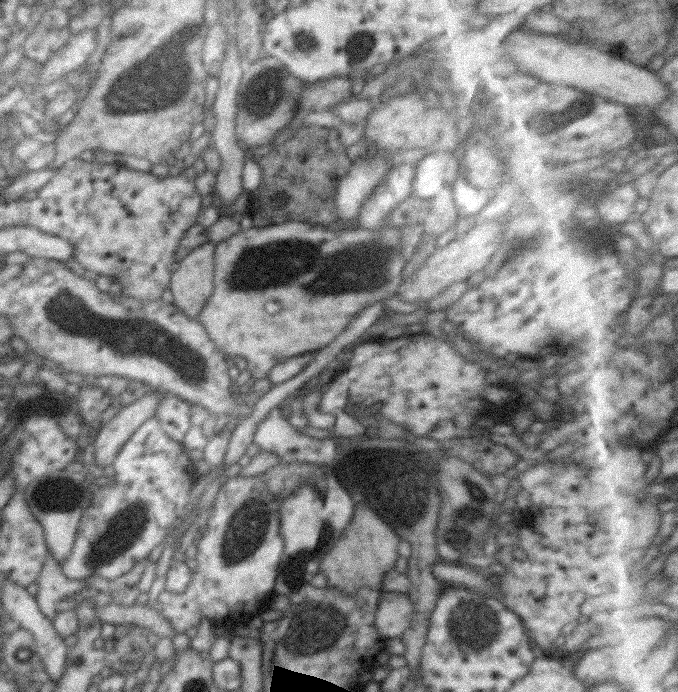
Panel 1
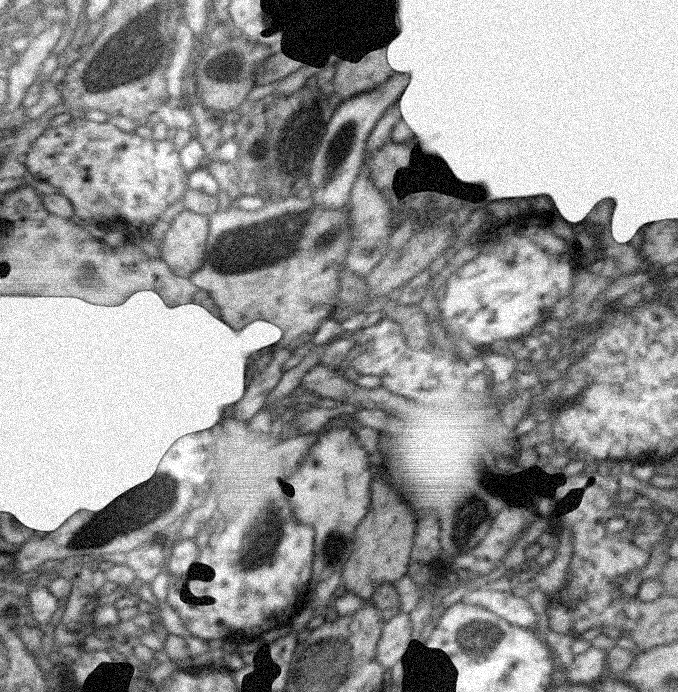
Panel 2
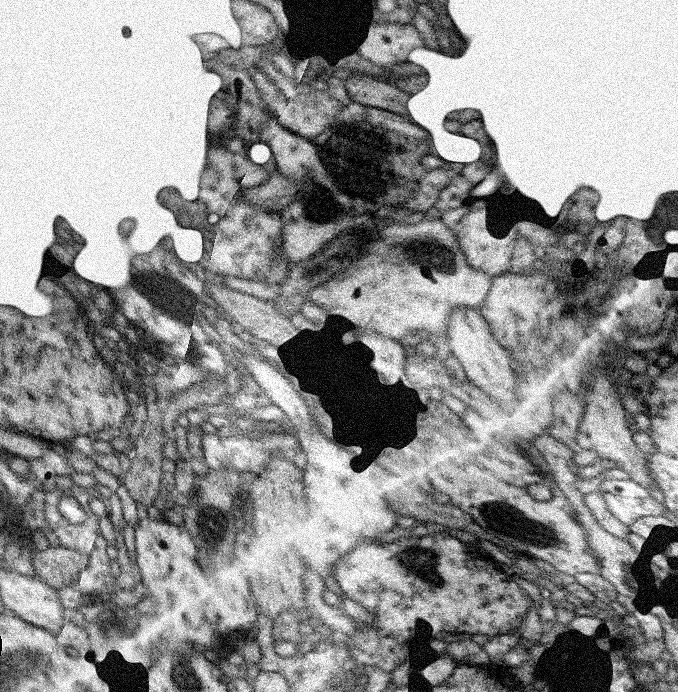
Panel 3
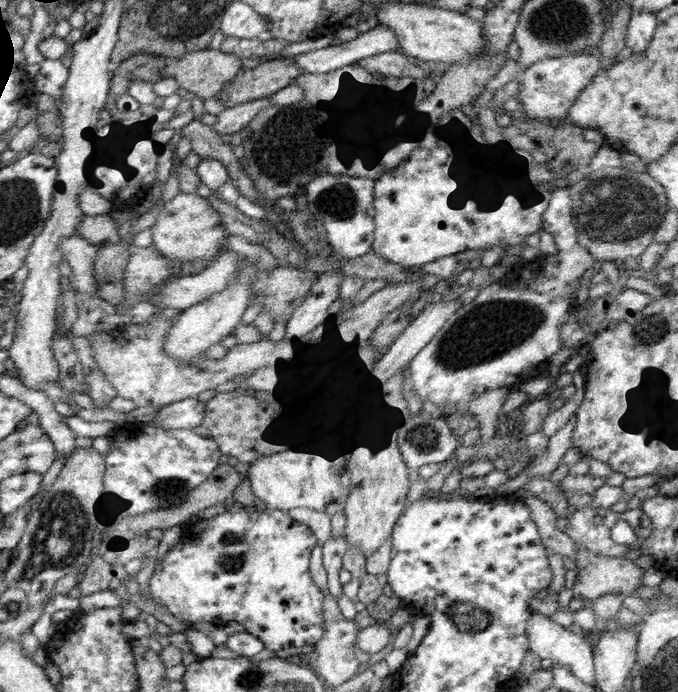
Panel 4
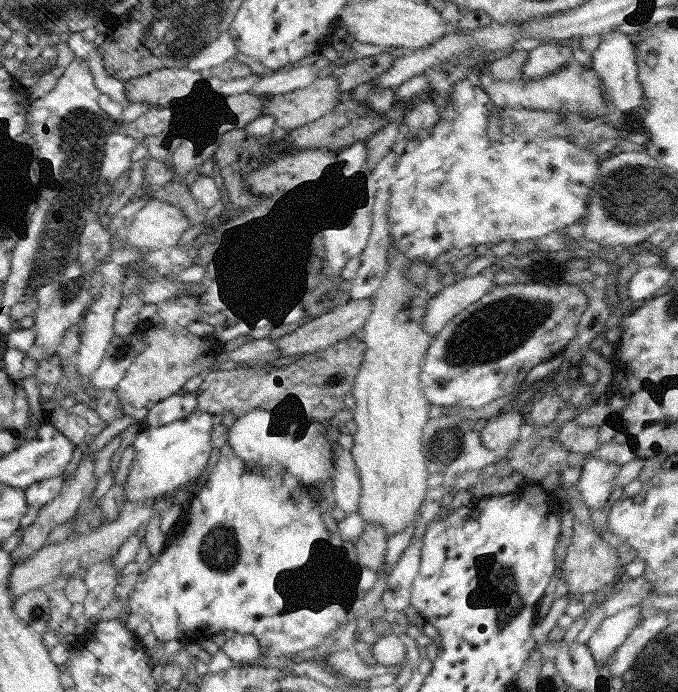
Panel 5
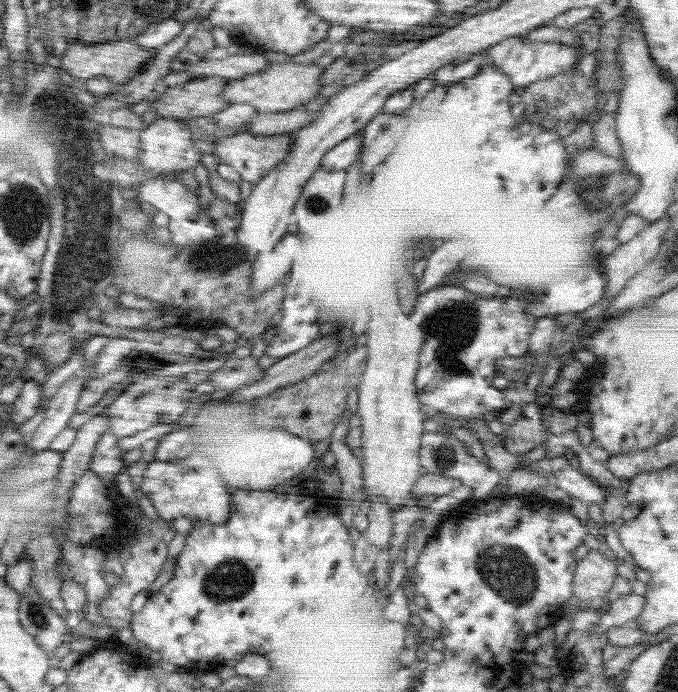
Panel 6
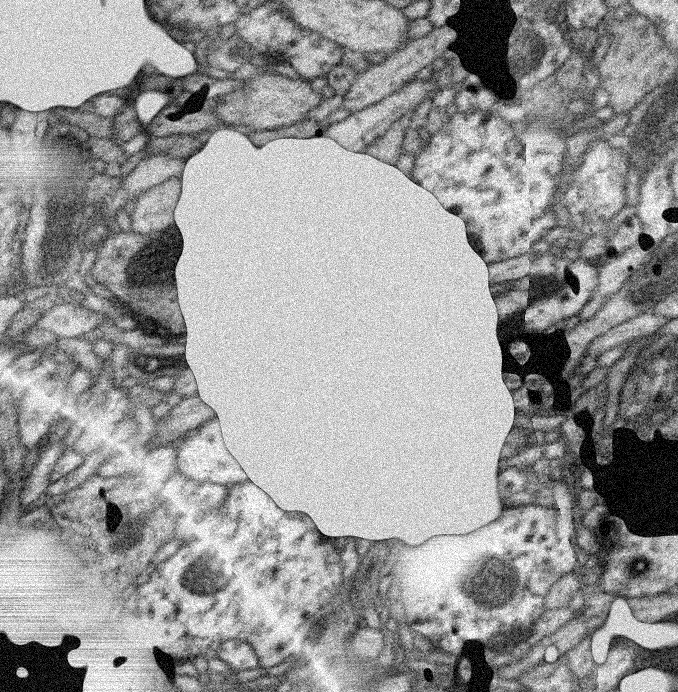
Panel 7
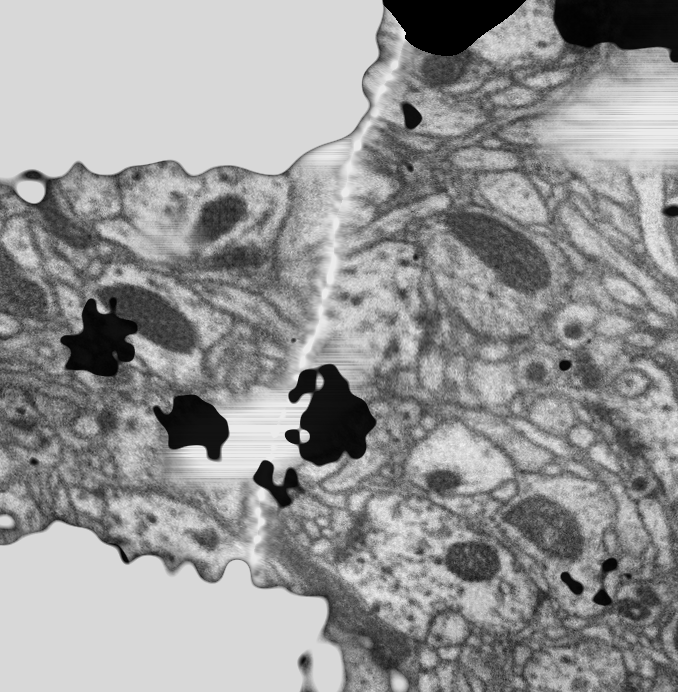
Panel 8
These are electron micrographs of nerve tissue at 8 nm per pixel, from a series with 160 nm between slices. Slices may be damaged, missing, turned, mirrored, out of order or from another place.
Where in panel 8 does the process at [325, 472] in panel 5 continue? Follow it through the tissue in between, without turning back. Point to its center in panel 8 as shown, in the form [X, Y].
[450, 463]

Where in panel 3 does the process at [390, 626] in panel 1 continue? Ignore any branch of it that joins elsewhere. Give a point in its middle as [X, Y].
[269, 689]

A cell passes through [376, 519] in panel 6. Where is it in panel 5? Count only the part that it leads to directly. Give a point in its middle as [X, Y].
[371, 552]

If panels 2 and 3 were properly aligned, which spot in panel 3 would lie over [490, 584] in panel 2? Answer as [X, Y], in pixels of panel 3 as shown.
[174, 635]

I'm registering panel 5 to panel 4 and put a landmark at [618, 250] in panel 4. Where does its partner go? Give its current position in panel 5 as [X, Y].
[645, 232]

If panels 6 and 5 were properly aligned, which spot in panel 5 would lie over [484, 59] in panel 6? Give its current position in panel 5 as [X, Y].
[461, 71]

